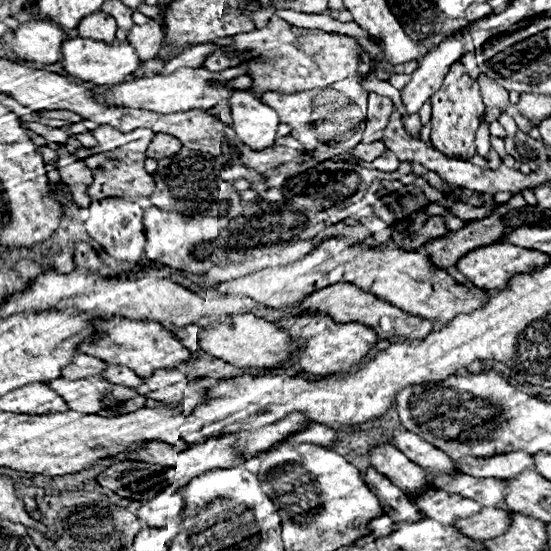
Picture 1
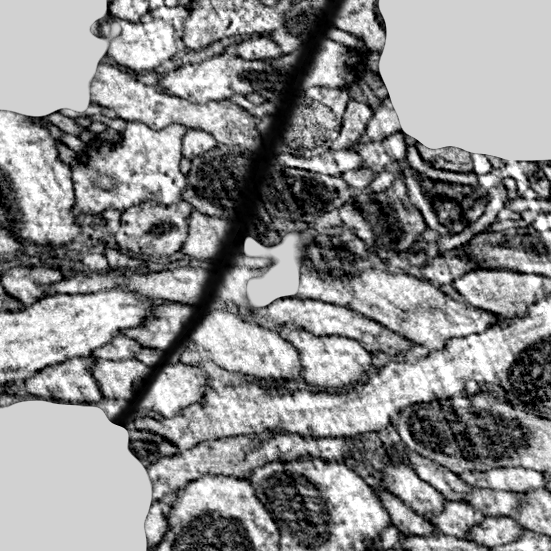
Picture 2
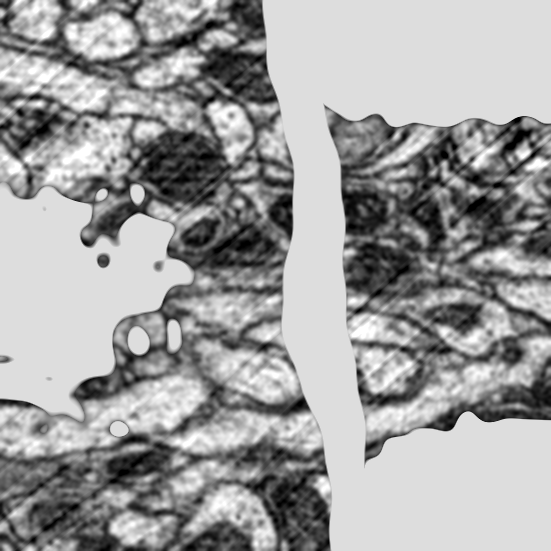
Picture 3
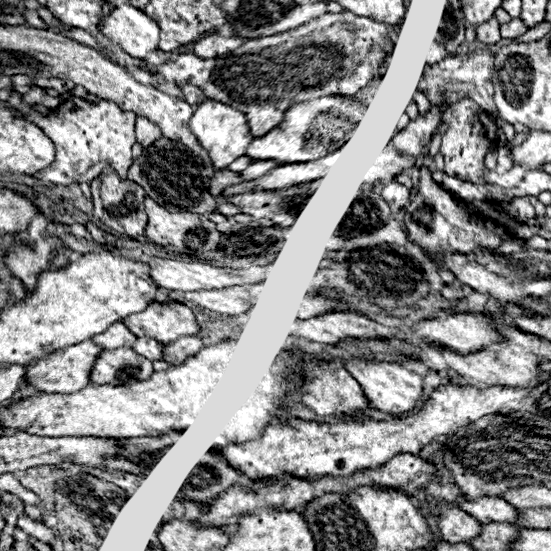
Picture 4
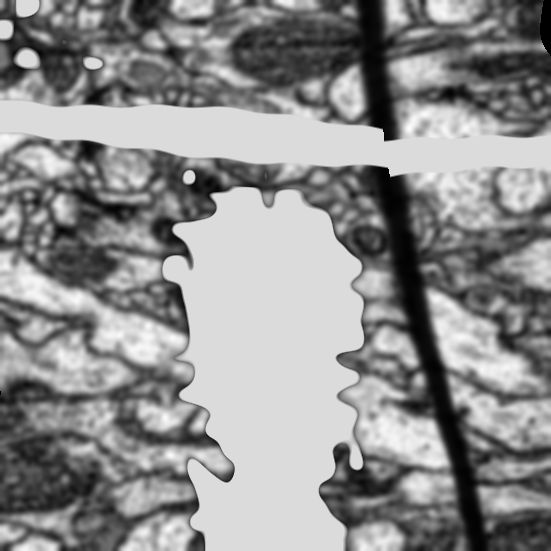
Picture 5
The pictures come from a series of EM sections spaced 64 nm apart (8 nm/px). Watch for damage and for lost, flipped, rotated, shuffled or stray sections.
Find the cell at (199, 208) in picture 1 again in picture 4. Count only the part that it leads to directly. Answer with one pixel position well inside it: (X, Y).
(173, 177)

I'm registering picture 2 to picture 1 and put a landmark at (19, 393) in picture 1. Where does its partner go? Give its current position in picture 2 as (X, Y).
(45, 373)

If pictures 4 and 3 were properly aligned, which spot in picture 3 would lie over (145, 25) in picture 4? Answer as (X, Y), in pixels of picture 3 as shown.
(133, 25)

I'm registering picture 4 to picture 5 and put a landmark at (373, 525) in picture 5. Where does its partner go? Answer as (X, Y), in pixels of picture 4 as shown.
(196, 523)

